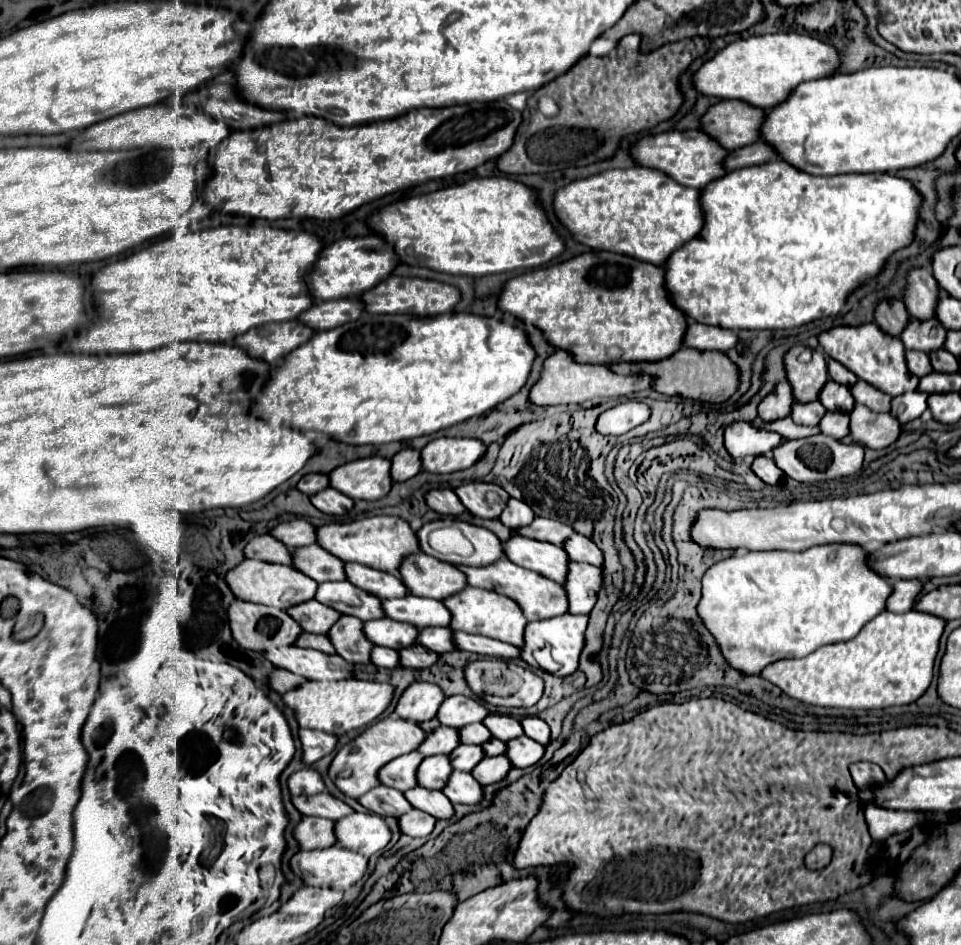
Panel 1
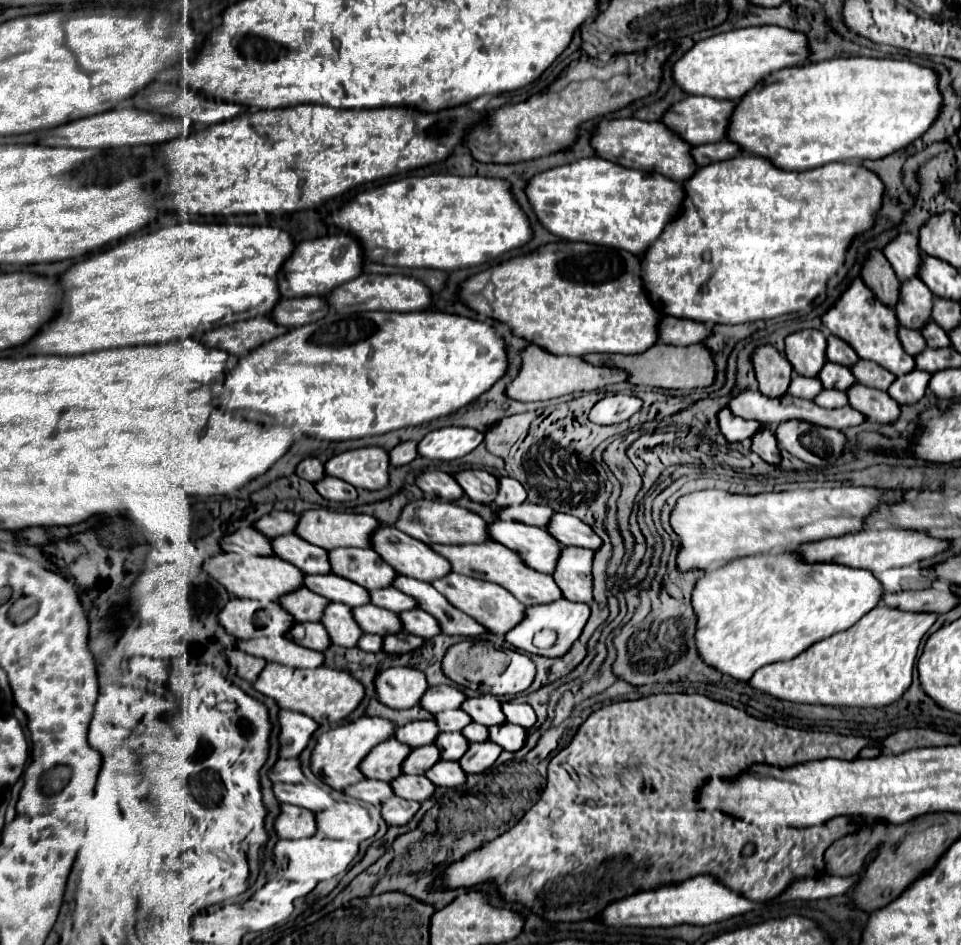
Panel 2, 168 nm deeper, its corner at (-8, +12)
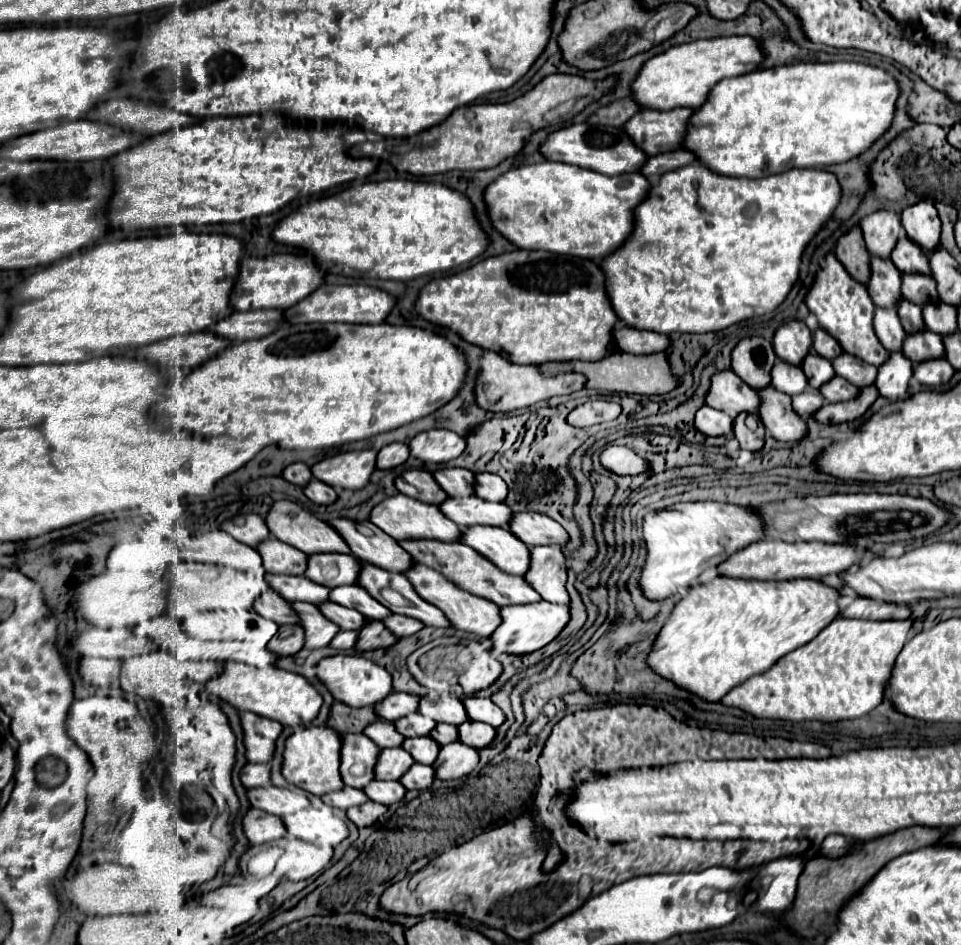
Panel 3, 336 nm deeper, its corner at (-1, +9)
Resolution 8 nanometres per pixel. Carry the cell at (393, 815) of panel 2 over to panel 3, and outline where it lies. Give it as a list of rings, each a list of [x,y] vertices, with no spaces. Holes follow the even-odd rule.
[[[367,802],[363,806],[353,806],[351,810],[347,810],[347,818],[357,826],[357,828],[365,828],[371,826],[379,820],[379,816],[385,814],[385,806],[377,804],[377,802]]]

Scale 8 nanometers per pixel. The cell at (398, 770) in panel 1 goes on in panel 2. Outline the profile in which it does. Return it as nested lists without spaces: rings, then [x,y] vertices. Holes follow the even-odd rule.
[[[394,737],[386,743],[380,743],[366,755],[362,761],[362,773],[368,779],[382,779],[382,781],[394,781],[402,775],[402,763],[406,755],[410,755],[412,747],[406,747],[404,743],[398,743]]]

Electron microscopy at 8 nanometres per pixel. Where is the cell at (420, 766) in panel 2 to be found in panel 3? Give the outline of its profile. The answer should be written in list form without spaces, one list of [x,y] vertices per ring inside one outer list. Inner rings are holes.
[[[403,748],[381,750],[379,762],[375,764],[375,780],[399,780],[411,764],[413,758]]]

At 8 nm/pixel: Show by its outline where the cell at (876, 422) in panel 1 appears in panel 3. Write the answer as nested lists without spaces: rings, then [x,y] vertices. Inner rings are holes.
[[[833,376],[827,384],[823,384],[819,388],[819,392],[823,394],[823,398],[827,402],[845,402],[845,400],[851,400],[859,394],[859,388],[853,386],[851,382],[847,382],[845,378],[839,378],[839,376]]]

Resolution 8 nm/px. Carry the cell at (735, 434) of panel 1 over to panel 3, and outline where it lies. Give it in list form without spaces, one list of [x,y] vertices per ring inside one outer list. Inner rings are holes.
[[[701,406],[695,414],[695,428],[705,436],[721,436],[733,430],[733,418],[723,414],[721,410]]]

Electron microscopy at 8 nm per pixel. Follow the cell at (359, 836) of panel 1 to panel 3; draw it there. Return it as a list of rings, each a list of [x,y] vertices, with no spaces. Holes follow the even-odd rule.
[[[307,808],[281,818],[287,834],[315,846],[337,846],[347,838],[347,816],[339,808]]]

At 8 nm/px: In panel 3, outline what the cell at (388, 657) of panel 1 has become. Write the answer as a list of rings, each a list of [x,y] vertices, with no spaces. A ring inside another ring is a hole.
[[[341,630],[341,632],[329,642],[329,646],[333,646],[335,650],[349,650],[349,648],[355,646],[355,640],[357,640],[357,632],[353,632],[353,630],[349,630],[349,632]]]

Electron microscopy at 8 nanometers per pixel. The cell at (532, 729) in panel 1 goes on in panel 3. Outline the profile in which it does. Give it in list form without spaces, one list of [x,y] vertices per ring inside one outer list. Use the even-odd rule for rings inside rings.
[[[477,696],[465,698],[465,700],[463,700],[463,706],[465,706],[467,716],[469,716],[471,720],[479,720],[479,722],[491,724],[491,726],[495,726],[495,728],[497,728],[499,724],[503,724],[503,720],[505,720],[503,712],[501,712],[489,698],[477,698]]]

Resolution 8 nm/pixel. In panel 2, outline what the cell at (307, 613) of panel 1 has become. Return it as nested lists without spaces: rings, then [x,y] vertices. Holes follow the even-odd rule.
[[[302,587],[300,591],[294,591],[286,597],[280,599],[280,605],[292,613],[292,617],[302,623],[302,621],[320,621],[324,607],[328,607],[330,601],[322,599],[322,595],[314,595],[308,587]]]

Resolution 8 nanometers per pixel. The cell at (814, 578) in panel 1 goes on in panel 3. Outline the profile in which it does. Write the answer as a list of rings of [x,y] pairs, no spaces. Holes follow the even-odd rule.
[[[717,576],[707,584],[697,584],[689,588],[685,598],[681,598],[665,626],[657,632],[649,658],[645,664],[661,678],[673,682],[701,700],[719,702],[731,688],[743,684],[755,674],[769,670],[781,656],[813,640],[829,622],[839,614],[837,608],[837,588],[825,586],[819,580],[783,580],[783,582],[757,582],[757,580],[735,580]]]

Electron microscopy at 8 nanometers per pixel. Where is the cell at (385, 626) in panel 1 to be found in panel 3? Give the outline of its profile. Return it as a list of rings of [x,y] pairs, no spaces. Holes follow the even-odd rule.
[[[321,602],[319,610],[323,610],[323,616],[331,622],[335,622],[337,626],[341,626],[341,630],[361,630],[365,626],[365,618],[363,614],[359,614],[357,610],[339,606],[335,602]]]

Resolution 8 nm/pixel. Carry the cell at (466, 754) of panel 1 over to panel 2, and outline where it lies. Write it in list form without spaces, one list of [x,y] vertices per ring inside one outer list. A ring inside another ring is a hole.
[[[440,733],[436,745],[440,749],[442,759],[446,761],[458,761],[466,753],[466,747],[470,747],[468,739],[462,733]]]

